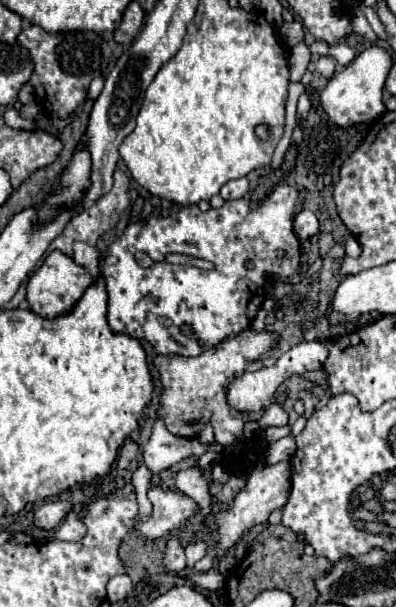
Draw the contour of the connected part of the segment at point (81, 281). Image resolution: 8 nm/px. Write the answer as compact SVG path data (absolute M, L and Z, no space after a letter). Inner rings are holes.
M54 250L54 252L50 252L46 256L44 264L28 280L26 300L28 300L30 310L34 314L52 320L52 318L58 318L58 316L64 316L64 314L72 312L72 308L76 306L76 302L84 296L84 292L92 284L94 284L94 278L86 272L86 268L78 266L70 256Z

